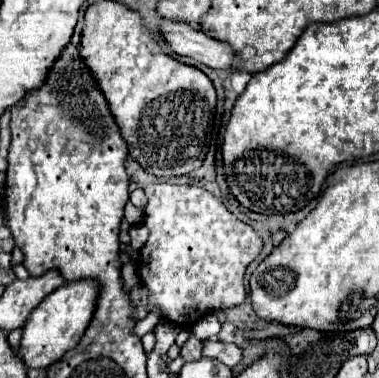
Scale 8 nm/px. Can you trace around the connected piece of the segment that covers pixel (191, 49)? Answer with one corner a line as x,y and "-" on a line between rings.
166,20
160,22
160,32
166,40
166,44
172,48
178,56
190,56
214,70
232,70
234,52
228,48
228,44
220,44
218,40
206,36
204,32
192,28
186,22
178,20

